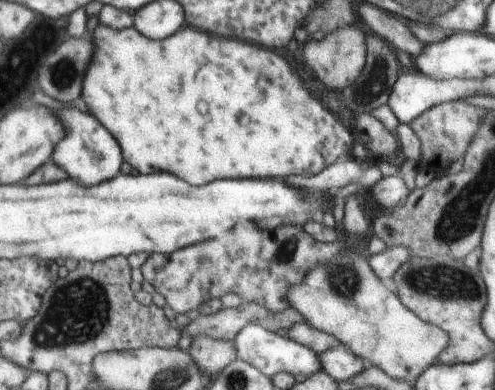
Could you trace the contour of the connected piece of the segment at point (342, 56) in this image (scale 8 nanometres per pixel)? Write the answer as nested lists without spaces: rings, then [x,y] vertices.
[[[361,26],[338,27],[327,32],[321,40],[307,38],[301,49],[301,57],[305,65],[315,73],[315,77],[324,86],[340,90],[345,86],[352,85],[352,81],[364,67],[364,61],[368,58],[366,39],[368,33]]]

